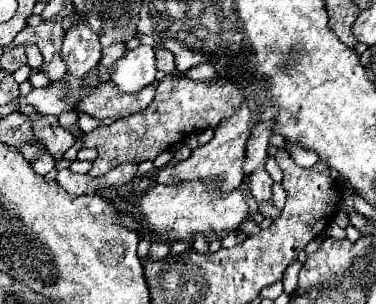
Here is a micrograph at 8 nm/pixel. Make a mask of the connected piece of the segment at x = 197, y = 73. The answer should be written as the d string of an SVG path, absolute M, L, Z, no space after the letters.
M200 63L200 65L196 65L196 67L192 67L192 69L186 71L186 77L190 77L190 79L202 79L202 81L212 79L214 75L216 75L216 71L212 69L212 63Z

